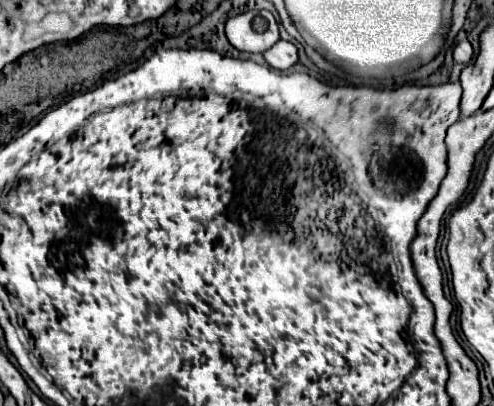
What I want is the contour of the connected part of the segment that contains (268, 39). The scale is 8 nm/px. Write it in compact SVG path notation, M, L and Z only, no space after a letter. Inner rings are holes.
M251 10L233 16L225 24L225 32L229 42L239 52L263 54L279 42L279 26L273 14L267 10Z

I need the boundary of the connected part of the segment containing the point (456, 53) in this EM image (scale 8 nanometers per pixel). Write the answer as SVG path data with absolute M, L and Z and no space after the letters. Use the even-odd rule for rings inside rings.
M461 40L453 50L453 60L459 64L467 64L471 60L471 56L473 56L473 48L471 48L469 40Z

